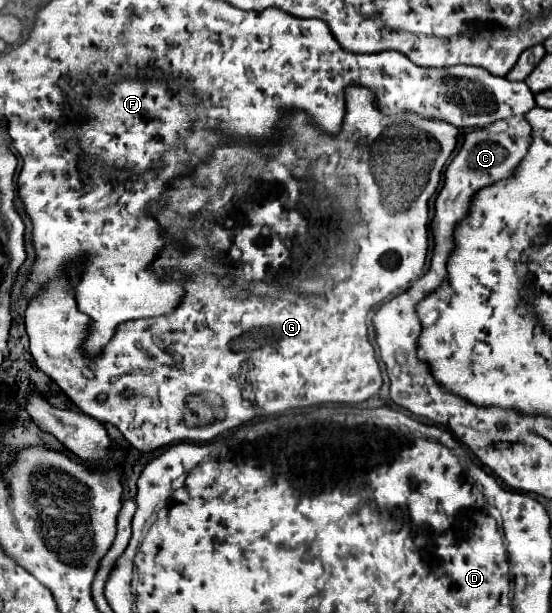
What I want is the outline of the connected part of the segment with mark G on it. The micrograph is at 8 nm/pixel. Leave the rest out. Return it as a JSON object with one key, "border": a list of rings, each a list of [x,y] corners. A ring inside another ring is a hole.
{"border":[[[348,88],[346,90],[346,118],[344,118],[344,128],[342,134],[330,136],[316,132],[302,114],[294,112],[292,116],[288,116],[288,126],[286,132],[288,136],[284,136],[282,142],[278,144],[250,144],[248,138],[235,141],[224,141],[215,146],[214,153],[217,157],[213,158],[214,162],[210,164],[200,165],[198,172],[194,178],[180,178],[176,180],[174,188],[168,190],[168,194],[164,194],[164,198],[160,198],[160,206],[164,208],[154,208],[152,214],[154,218],[160,222],[160,226],[170,232],[176,234],[176,238],[186,240],[188,244],[194,246],[194,252],[200,252],[200,284],[196,284],[196,288],[192,288],[190,292],[190,300],[182,302],[178,306],[178,310],[170,316],[159,316],[148,319],[140,319],[128,322],[124,326],[118,328],[116,336],[106,344],[106,348],[102,350],[102,354],[94,360],[88,360],[82,350],[80,344],[86,338],[86,330],[88,330],[88,316],[80,314],[74,302],[74,296],[70,292],[70,284],[68,280],[60,278],[56,282],[52,282],[50,290],[38,298],[34,298],[28,308],[26,308],[26,332],[30,336],[30,350],[32,356],[38,364],[38,368],[48,374],[62,390],[64,394],[88,416],[100,420],[100,422],[110,422],[114,424],[124,438],[140,452],[154,452],[162,446],[174,444],[174,442],[210,442],[216,436],[230,432],[234,428],[238,428],[240,424],[253,420],[256,416],[271,416],[297,411],[302,409],[310,409],[326,404],[348,404],[355,405],[368,400],[370,396],[374,396],[380,386],[383,384],[382,374],[380,374],[380,366],[376,362],[376,354],[372,344],[368,342],[368,328],[366,328],[366,316],[372,308],[372,304],[382,302],[384,298],[388,298],[390,294],[398,294],[400,290],[406,290],[410,286],[410,282],[420,277],[424,262],[426,262],[426,252],[428,252],[428,200],[430,196],[436,192],[438,182],[440,182],[440,172],[448,160],[448,156],[452,154],[452,150],[456,148],[456,136],[458,136],[458,128],[448,124],[448,122],[440,122],[440,120],[428,120],[422,118],[418,114],[400,114],[400,116],[384,116],[382,112],[378,112],[376,104],[372,102],[374,96],[368,88]],[[253,164],[256,165],[256,171],[251,169]],[[233,176],[236,179],[250,177],[254,180],[252,184],[248,184],[239,191],[230,202],[227,198],[221,197],[222,190],[233,185],[228,184],[226,178]],[[282,270],[290,270],[292,278],[304,278],[304,287],[312,287],[312,294],[306,294],[296,291],[300,294],[294,296],[294,290],[290,291],[290,287],[282,287],[282,276],[279,272]],[[212,272],[228,272],[228,274],[220,274],[216,278],[208,276]]]}

